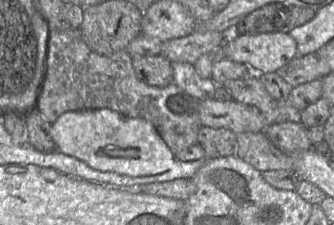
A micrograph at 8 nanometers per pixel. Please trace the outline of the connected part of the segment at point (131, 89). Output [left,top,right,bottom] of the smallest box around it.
[36,29,203,155]

